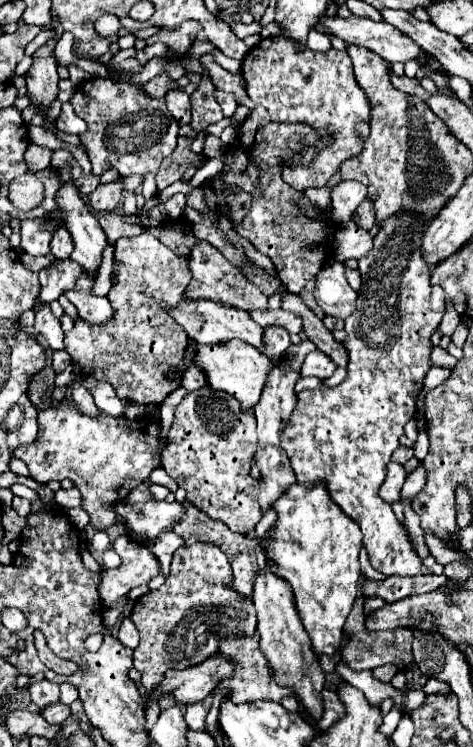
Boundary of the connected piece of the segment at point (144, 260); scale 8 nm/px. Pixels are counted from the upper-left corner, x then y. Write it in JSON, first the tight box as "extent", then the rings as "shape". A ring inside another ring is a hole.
{"extent":[66,232,192,404],"shape":[[[142,232],[136,238],[120,238],[114,258],[118,276],[108,294],[114,318],[104,328],[78,318],[74,328],[66,332],[66,352],[72,360],[80,362],[82,376],[94,376],[96,380],[112,384],[118,398],[138,404],[162,404],[164,398],[180,386],[178,372],[184,372],[188,336],[162,312],[160,302],[178,304],[184,296],[192,278],[188,258],[170,252],[170,248],[154,240],[150,232]],[[172,372],[174,380],[168,378]]]}

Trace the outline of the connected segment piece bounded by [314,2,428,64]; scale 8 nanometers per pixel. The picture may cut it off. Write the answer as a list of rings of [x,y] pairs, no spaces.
[[[330,2],[328,4],[328,10],[326,14],[322,14],[318,18],[318,24],[314,28],[320,28],[320,32],[328,32],[336,38],[342,38],[346,44],[356,44],[356,46],[364,46],[372,52],[376,52],[378,56],[382,56],[384,60],[388,62],[408,62],[408,60],[418,60],[420,64],[426,64],[426,58],[428,54],[418,46],[414,44],[406,34],[402,34],[400,30],[396,30],[392,24],[386,24],[386,22],[372,22],[368,18],[358,18],[358,16],[350,16],[350,18],[340,18],[336,16],[336,4]]]

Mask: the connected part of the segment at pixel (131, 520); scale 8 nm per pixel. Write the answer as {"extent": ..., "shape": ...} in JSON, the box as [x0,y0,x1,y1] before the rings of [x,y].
{"extent":[116,500,184,542],"shape":[[[152,500],[152,502],[122,502],[116,506],[118,514],[126,518],[126,530],[138,542],[152,542],[158,534],[172,530],[180,520],[184,508],[180,502],[168,504]]]}

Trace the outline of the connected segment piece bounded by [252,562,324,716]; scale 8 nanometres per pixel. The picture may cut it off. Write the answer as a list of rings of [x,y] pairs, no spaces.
[[[270,562],[264,570],[258,572],[254,582],[254,594],[252,602],[256,606],[258,616],[258,634],[260,634],[260,648],[270,660],[270,666],[274,668],[274,678],[278,684],[290,686],[294,694],[304,702],[310,716],[322,716],[322,688],[324,688],[324,672],[318,664],[318,658],[312,652],[310,638],[306,636],[306,630],[302,628],[302,622],[298,618],[298,612],[294,608],[294,596],[290,592],[290,586],[284,580],[278,580],[270,572]]]

